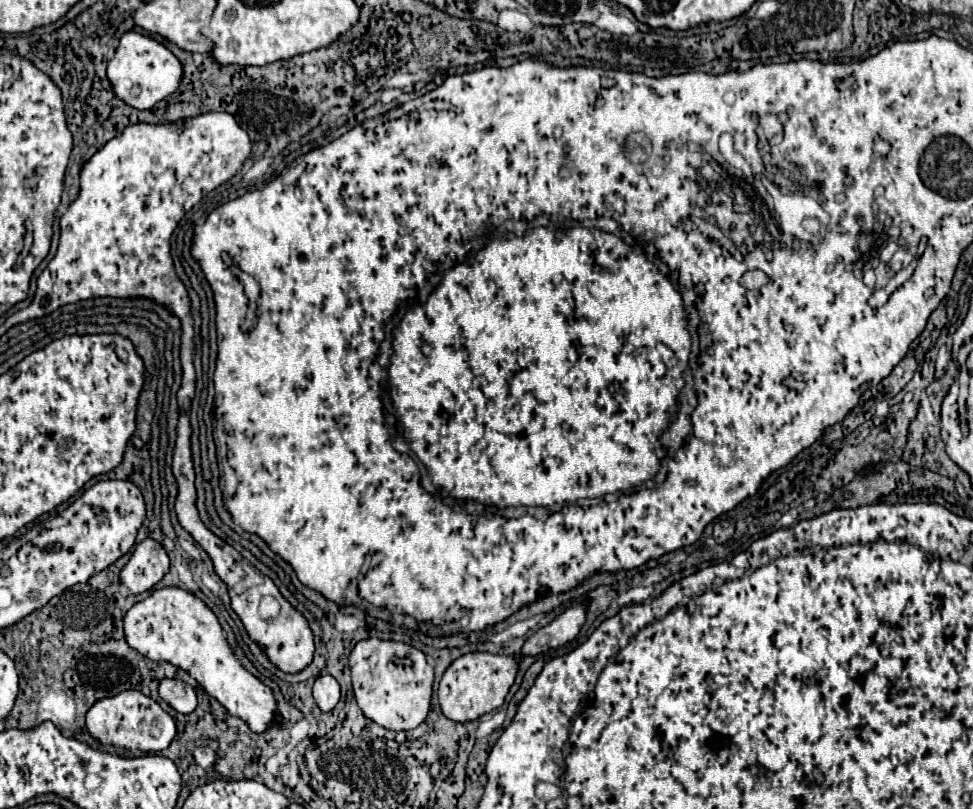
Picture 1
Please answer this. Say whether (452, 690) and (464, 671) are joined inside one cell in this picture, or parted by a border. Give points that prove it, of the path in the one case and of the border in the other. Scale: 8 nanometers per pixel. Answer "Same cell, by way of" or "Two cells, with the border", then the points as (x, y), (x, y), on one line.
Same cell, by way of (458, 686)

